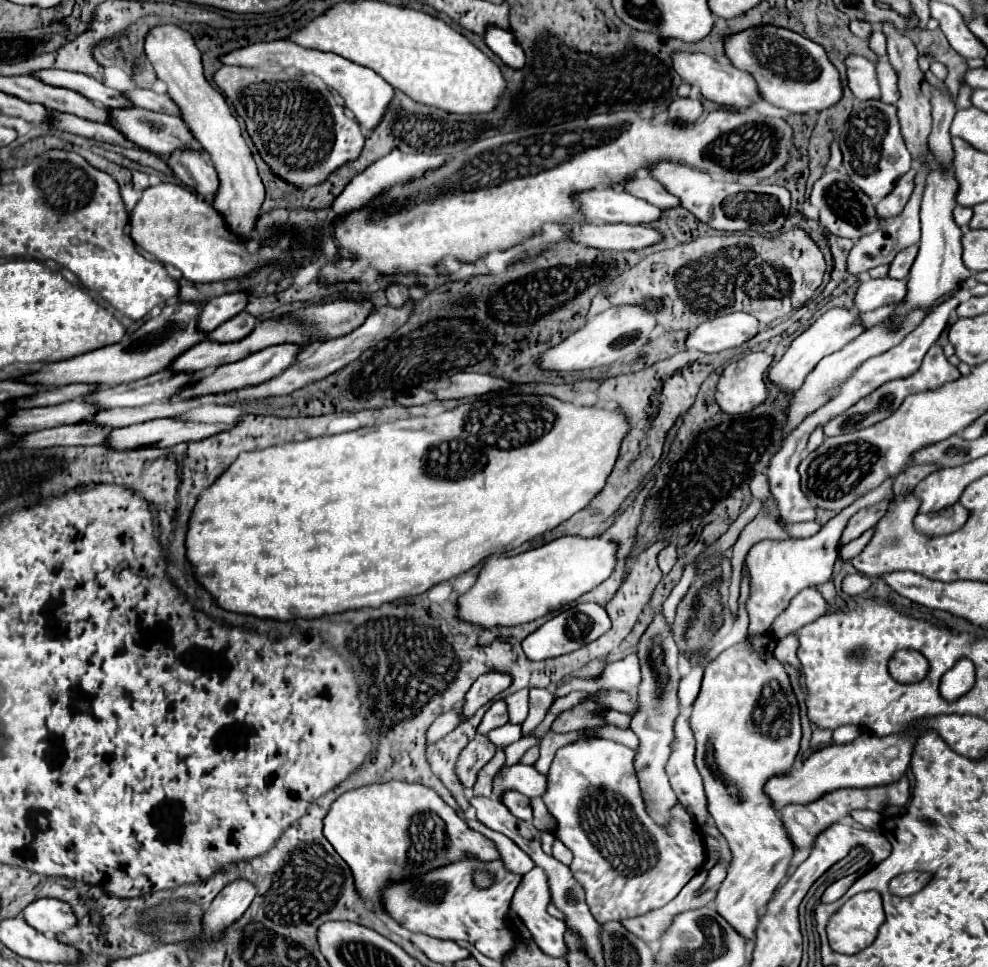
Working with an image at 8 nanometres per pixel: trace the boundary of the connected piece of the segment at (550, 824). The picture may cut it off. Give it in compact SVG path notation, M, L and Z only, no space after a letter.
M532 798L532 808L534 808L534 820L532 824L540 830L540 832L554 832L556 830L556 820L554 816L548 812L546 804L540 798Z

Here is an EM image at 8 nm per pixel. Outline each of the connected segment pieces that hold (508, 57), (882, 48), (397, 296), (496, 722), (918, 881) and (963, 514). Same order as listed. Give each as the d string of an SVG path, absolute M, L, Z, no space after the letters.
M490 26L486 36L484 36L488 48L510 68L524 68L526 64L526 56L524 50L520 48L520 44L516 42L516 38L512 36L512 32L508 30L500 30L496 26Z
M874 28L872 36L870 36L870 48L878 54L878 56L886 56L886 44L884 44L884 32L880 28Z
M390 282L386 288L386 298L390 304L400 306L408 300L408 288L404 288L404 284L400 284L400 282Z
M494 700L492 706L486 710L486 714L484 714L480 726L478 726L478 734L488 736L490 730L500 728L500 726L504 726L506 722L508 722L508 712L506 712L504 700Z
M908 872L908 874L900 874L890 882L890 892L896 896L910 896L916 894L918 890L922 890L928 884L928 874L922 872Z
M957 502L936 514L918 514L914 524L918 532L924 532L924 536L942 536L960 530L966 524L968 516L970 512Z

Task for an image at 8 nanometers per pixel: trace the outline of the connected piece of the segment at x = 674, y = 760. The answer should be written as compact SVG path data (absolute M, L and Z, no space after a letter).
M680 714L674 724L674 740L672 740L672 754L666 764L666 774L670 778L670 786L676 792L678 800L684 808L692 814L698 824L708 822L706 810L706 794L702 788L702 778L694 766L694 750L696 740L692 736L690 718Z

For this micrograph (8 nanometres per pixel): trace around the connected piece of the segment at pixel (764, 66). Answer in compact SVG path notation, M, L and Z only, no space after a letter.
M758 26L734 34L726 42L726 56L736 68L750 72L756 78L758 90L766 102L788 112L820 112L838 104L842 98L842 82L838 70L828 60L824 48L786 28Z

